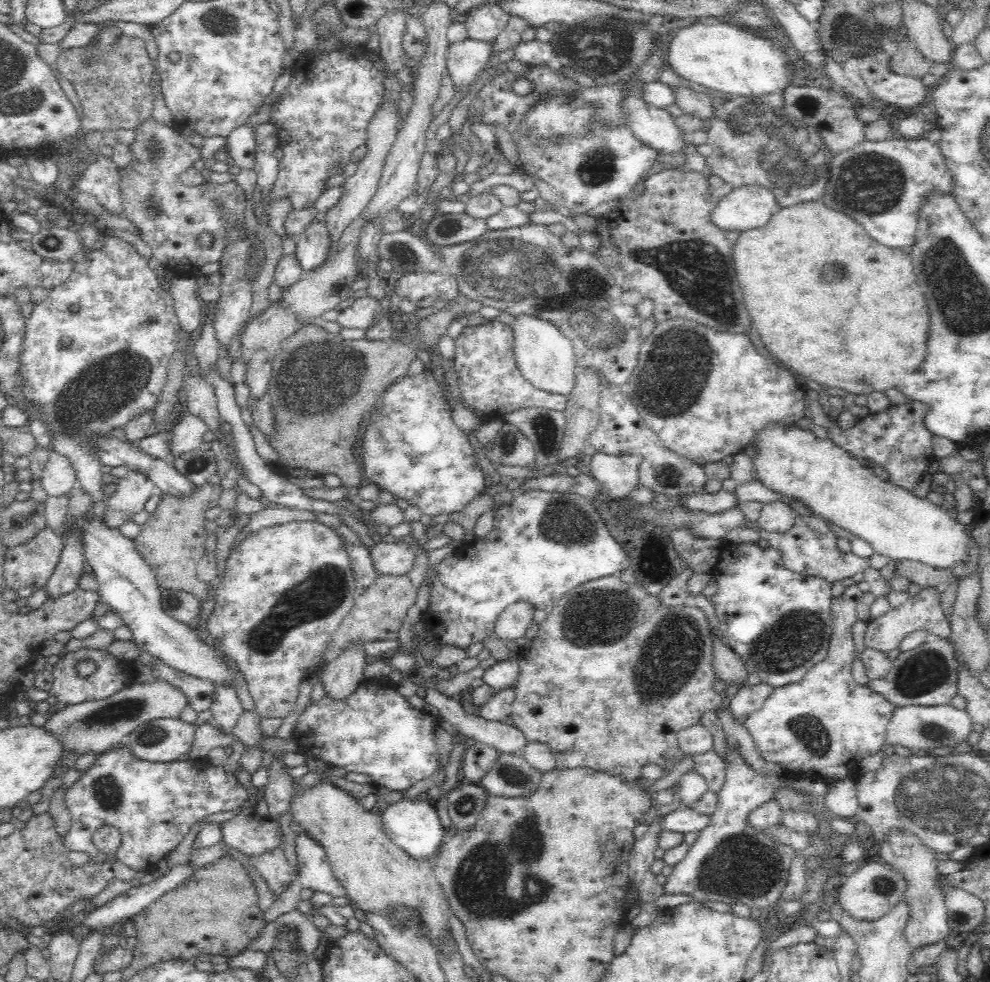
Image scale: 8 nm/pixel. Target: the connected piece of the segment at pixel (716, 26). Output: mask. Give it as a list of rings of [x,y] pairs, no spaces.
[[[701,20],[677,28],[668,42],[668,52],[663,61],[689,83],[733,96],[759,96],[773,90],[784,90],[791,79],[792,60],[774,45],[770,36],[744,31],[736,25],[719,21]]]

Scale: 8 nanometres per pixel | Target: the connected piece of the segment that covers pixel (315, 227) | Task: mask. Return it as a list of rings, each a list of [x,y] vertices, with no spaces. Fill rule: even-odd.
[[[323,218],[312,222],[308,229],[296,236],[293,256],[304,271],[316,269],[327,257],[329,248],[326,225]]]

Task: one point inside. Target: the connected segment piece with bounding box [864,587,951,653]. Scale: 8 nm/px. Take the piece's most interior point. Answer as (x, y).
(923, 611)

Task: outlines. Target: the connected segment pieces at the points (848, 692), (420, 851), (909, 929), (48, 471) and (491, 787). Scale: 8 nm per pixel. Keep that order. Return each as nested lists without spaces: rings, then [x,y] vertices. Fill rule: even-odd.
[[[852,584],[846,587],[842,598],[830,599],[831,631],[829,651],[824,660],[812,666],[800,682],[776,687],[764,702],[764,706],[744,719],[743,725],[751,734],[757,753],[768,765],[778,764],[795,778],[820,778],[822,782],[831,786],[835,782],[856,775],[860,768],[860,760],[876,754],[885,744],[885,730],[895,706],[874,689],[870,689],[868,684],[856,683],[852,677],[851,664],[856,644],[851,630],[852,624],[856,621],[856,606],[862,595],[863,592]]]
[[[418,796],[409,800],[400,799],[390,806],[380,807],[379,810],[387,838],[392,839],[392,842],[413,858],[430,858],[447,838],[436,807]]]
[[[894,832],[884,843],[880,843],[880,853],[877,859],[890,864],[899,872],[903,872],[909,890],[904,900],[911,902],[911,920],[908,922],[905,931],[907,945],[913,950],[918,950],[924,946],[944,942],[950,939],[952,935],[951,926],[949,926],[947,907],[945,906],[946,896],[940,893],[938,889],[939,872],[938,864],[935,858],[935,852],[924,847],[914,837],[914,835],[904,835],[904,832]]]
[[[49,451],[49,459],[40,480],[48,496],[62,496],[71,492],[77,476],[70,459],[64,453]]]
[[[497,751],[496,758],[478,784],[488,795],[527,795],[540,784],[541,773],[532,768],[522,753]]]

